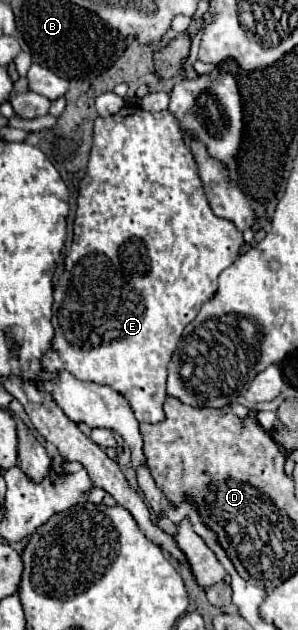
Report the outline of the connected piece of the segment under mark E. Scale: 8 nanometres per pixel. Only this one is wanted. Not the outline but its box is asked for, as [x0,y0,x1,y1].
[41,107,243,423]

